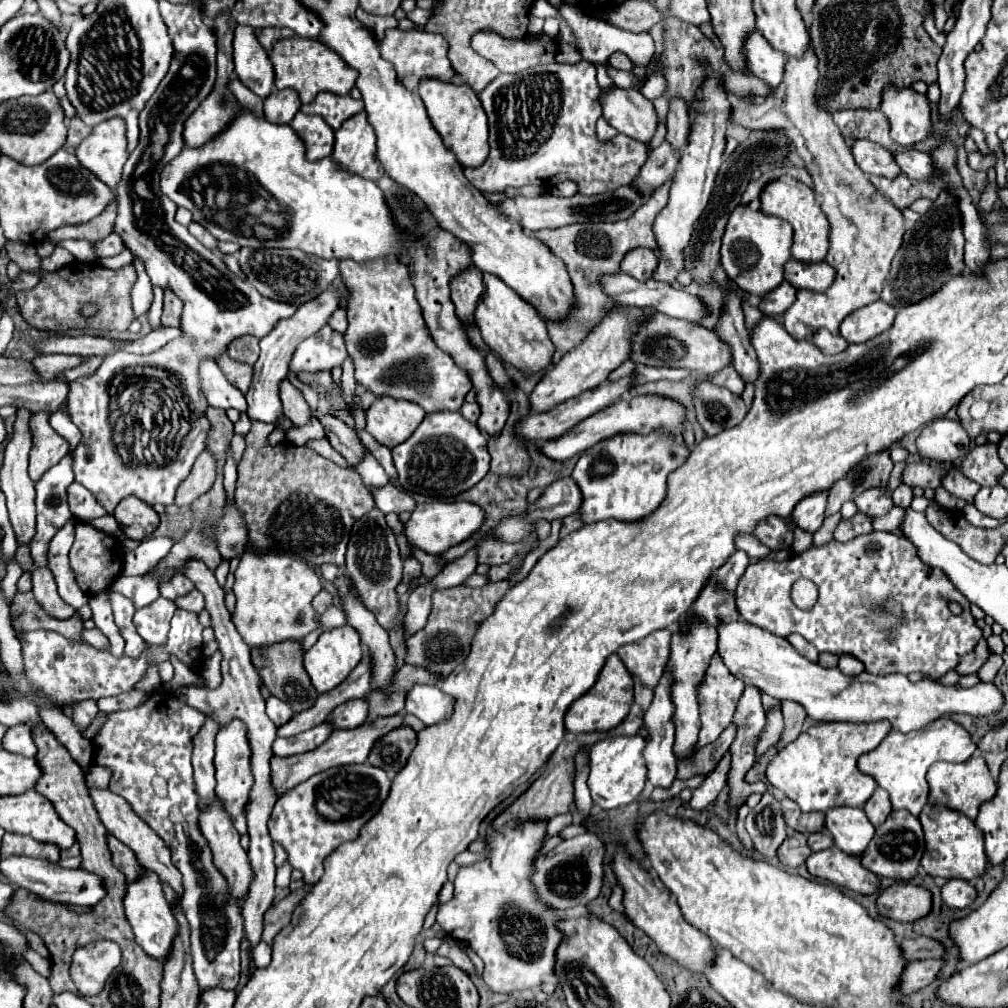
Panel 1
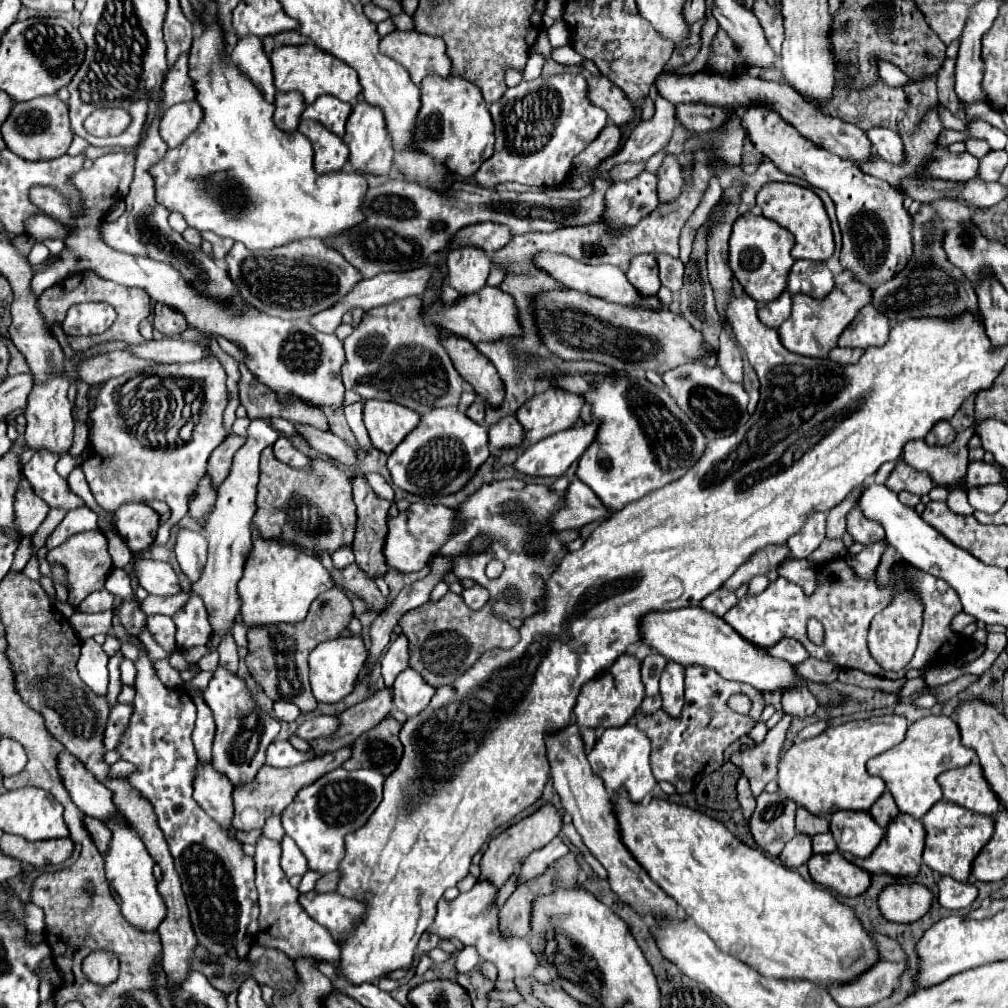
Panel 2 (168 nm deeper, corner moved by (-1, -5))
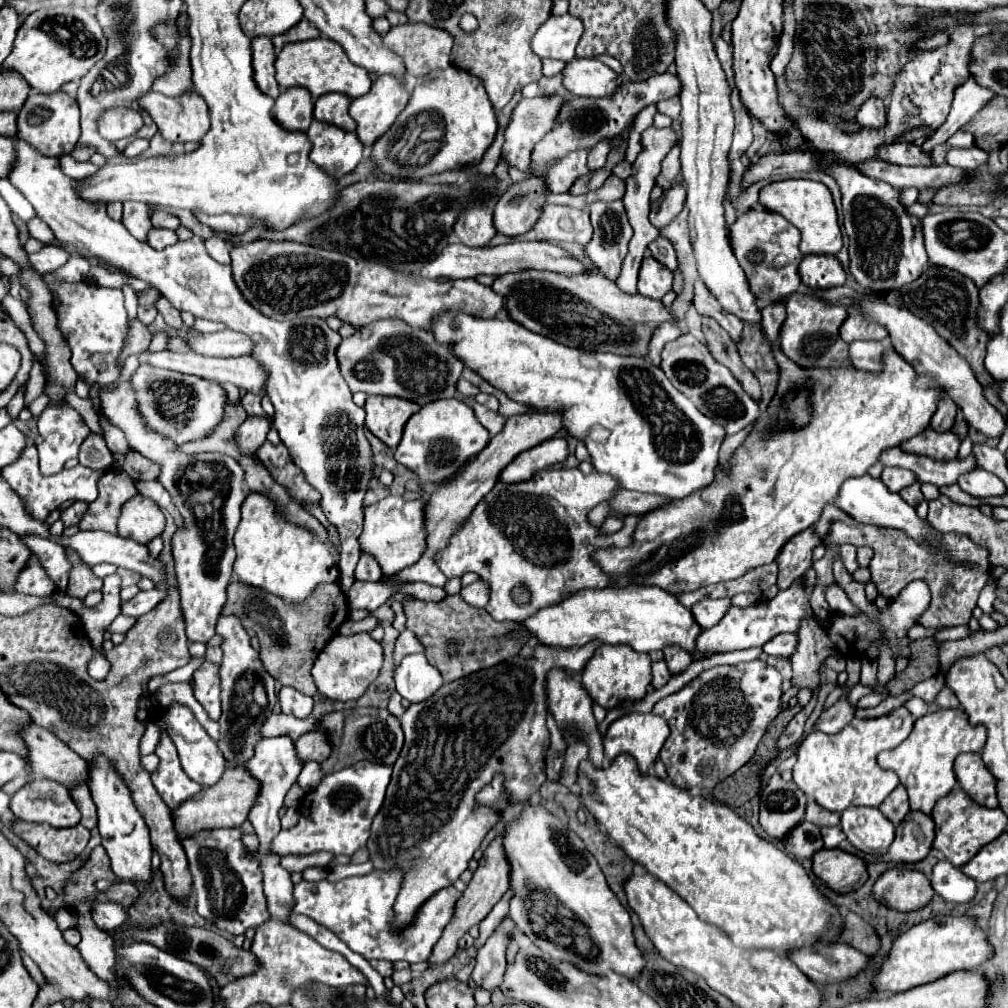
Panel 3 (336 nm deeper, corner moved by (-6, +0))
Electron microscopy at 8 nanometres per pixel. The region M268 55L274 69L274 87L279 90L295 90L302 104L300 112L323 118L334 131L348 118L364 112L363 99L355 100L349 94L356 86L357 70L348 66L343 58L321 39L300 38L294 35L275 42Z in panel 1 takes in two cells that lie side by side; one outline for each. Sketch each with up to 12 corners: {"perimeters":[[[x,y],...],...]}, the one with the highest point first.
{"perimeters":[[[294,35],[268,55],[274,87],[302,105],[346,95],[357,70],[321,39]],[[323,91],[300,112],[337,131],[364,112],[363,99]]]}

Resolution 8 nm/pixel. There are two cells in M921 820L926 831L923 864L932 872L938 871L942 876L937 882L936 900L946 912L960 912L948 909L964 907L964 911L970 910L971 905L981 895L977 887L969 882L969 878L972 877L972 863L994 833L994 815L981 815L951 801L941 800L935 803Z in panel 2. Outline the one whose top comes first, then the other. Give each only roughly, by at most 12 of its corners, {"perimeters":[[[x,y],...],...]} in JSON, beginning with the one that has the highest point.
{"perimeters":[[[941,800],[921,818],[923,864],[966,882],[994,815]],[[942,876],[936,900],[948,909],[970,910],[980,892],[969,881]]]}

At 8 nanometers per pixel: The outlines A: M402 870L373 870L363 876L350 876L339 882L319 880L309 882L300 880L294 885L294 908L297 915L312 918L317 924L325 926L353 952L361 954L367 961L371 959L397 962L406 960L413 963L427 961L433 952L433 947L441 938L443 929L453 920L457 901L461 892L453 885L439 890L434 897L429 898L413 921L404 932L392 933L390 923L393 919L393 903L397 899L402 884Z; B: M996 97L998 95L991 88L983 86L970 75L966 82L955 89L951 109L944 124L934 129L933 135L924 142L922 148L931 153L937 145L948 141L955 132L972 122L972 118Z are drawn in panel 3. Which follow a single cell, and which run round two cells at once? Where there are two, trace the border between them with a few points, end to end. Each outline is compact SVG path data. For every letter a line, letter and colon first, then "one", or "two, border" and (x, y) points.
A: one
B: one

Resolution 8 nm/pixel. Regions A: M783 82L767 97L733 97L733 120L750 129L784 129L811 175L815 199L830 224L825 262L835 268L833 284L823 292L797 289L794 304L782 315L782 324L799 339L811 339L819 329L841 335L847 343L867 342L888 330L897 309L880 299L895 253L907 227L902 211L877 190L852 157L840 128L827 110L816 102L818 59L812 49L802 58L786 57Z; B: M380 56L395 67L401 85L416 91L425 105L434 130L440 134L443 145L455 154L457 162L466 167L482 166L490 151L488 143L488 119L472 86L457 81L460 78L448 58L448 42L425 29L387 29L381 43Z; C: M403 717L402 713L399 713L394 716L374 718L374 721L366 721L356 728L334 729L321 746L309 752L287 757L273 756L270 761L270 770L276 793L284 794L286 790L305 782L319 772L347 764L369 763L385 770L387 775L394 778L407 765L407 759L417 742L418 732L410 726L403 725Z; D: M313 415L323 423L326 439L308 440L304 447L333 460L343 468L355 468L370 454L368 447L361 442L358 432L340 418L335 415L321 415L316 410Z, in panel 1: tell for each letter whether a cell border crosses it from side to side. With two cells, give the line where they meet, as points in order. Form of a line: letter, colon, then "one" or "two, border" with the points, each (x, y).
A: two, border (880, 299), (851, 311), (839, 324), (840, 334)
B: two, border (457, 81), (440, 81), (434, 78), (424, 79), (417, 86), (416, 91)
C: two, border (402, 725), (398, 725), (384, 734), (374, 744), (366, 759), (367, 762)
D: two, border (326, 439), (338, 453), (349, 466)

